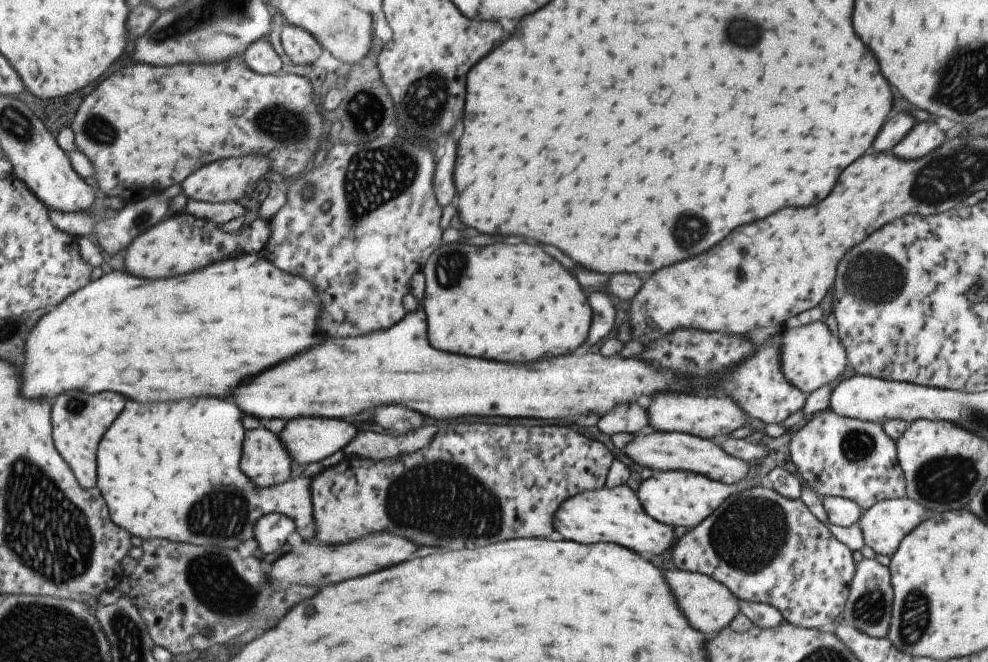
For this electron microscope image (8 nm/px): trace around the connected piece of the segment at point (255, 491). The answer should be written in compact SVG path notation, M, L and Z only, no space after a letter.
M185 398L179 402L153 402L153 404L137 404L127 402L125 410L115 418L115 422L109 426L109 430L103 434L96 448L96 486L107 506L109 518L115 526L125 530L130 535L137 536L141 540L149 538L165 538L169 542L185 542L193 546L219 546L219 548L231 548L235 550L241 542L253 538L253 525L258 518L267 513L277 513L286 516L293 522L302 541L313 541L315 536L315 522L313 522L312 504L309 494L310 478L297 476L288 478L285 482L269 488L255 488L239 470L239 458L241 458L241 446L245 436L245 430L241 426L243 414L233 406L229 400L219 398Z

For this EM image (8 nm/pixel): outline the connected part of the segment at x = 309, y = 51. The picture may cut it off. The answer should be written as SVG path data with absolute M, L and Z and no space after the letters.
M291 24L284 25L279 34L284 56L293 64L303 66L313 64L322 50L320 44L303 28Z

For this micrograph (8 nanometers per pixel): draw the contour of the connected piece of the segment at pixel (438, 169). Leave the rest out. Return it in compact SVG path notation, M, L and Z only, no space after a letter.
M455 126L453 132L449 132L441 142L443 142L443 154L441 158L437 160L437 166L435 166L435 174L433 174L433 192L436 198L436 204L439 204L440 208L445 208L453 196L455 196L455 188L453 188L453 178L451 178L451 172L453 172L453 158L455 158L455 142L457 142L457 136L461 132L461 126Z

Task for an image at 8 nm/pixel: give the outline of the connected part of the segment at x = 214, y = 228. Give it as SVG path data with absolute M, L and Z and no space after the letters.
M188 213L170 214L157 225L147 228L145 232L137 234L126 246L127 260L123 256L122 262L127 266L127 272L133 276L143 278L169 278L181 276L187 272L195 272L213 264L221 258L235 256L237 252L253 254L260 252L269 240L269 218L257 218L239 232L226 234L219 228L219 224L207 219L199 219Z

